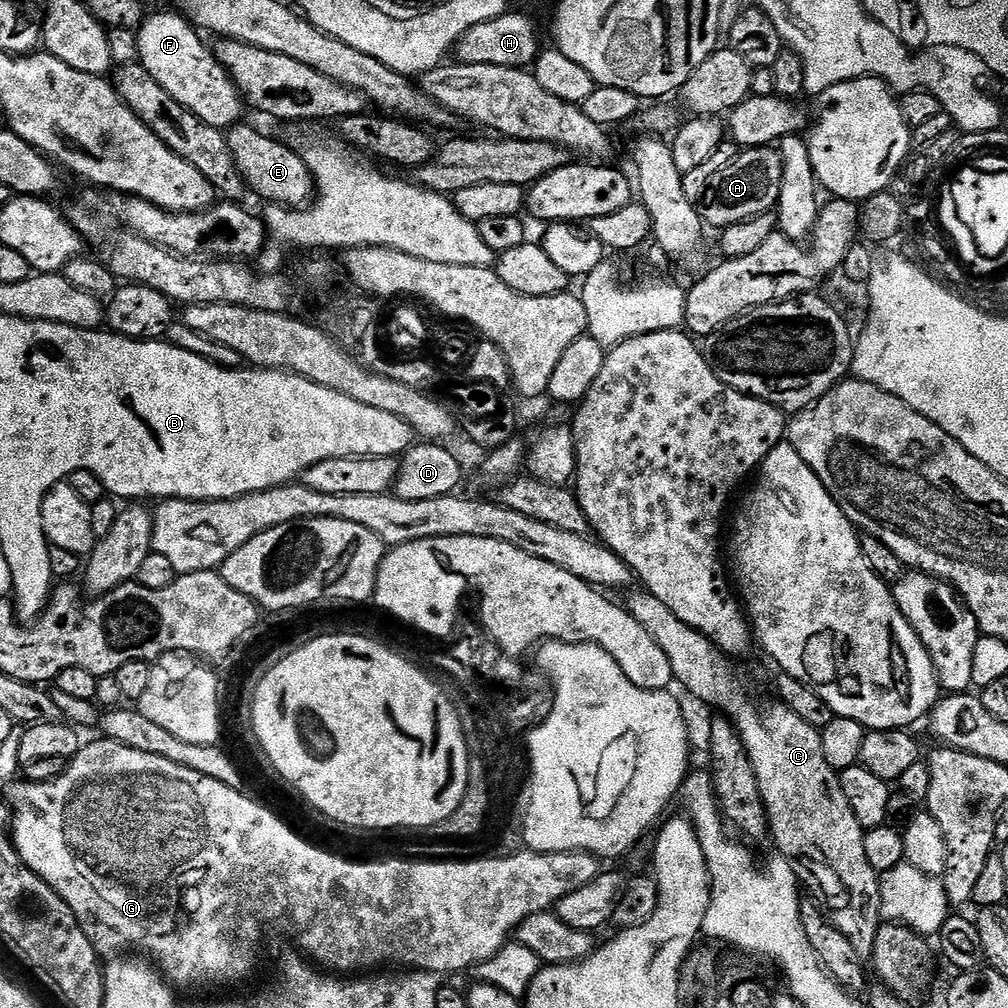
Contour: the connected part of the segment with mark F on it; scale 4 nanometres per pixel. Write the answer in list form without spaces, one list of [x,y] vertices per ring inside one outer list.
[[[172,12],[145,15],[138,29],[139,63],[156,79],[158,86],[162,86],[162,90],[182,102],[182,106],[202,118],[202,122],[221,130],[241,123],[243,116],[240,115],[246,109],[246,104],[235,81],[216,60],[215,51],[204,45],[205,37],[197,31],[192,21]]]

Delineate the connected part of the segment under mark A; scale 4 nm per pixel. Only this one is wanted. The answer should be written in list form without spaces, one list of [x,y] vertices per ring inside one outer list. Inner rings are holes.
[[[775,147],[744,148],[737,151],[729,164],[722,166],[714,178],[706,186],[700,203],[700,218],[709,229],[719,230],[726,226],[734,226],[734,222],[746,222],[746,218],[754,218],[758,214],[771,212],[780,203],[780,187],[782,186],[782,160]]]

